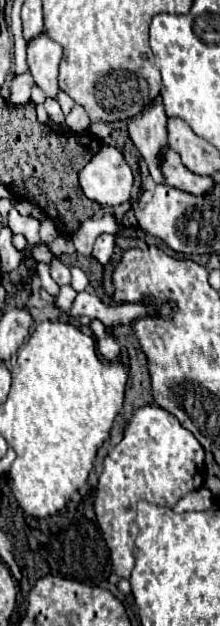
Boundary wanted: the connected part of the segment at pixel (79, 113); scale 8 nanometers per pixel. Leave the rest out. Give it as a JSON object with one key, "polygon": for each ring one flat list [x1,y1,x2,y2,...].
{"polygon":[[75,104,73,110,67,114,67,128,73,130,73,132,85,130,85,128,89,126,89,122,91,122,91,120,89,120,87,112,85,112,83,106,79,106,79,104]]}

